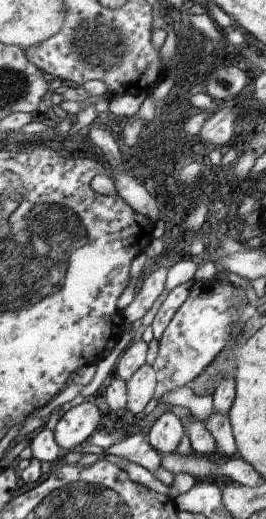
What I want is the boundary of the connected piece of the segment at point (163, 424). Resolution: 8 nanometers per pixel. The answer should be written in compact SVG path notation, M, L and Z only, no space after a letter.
M167 411L155 421L146 439L161 454L171 454L176 452L183 434L182 422L171 411Z

